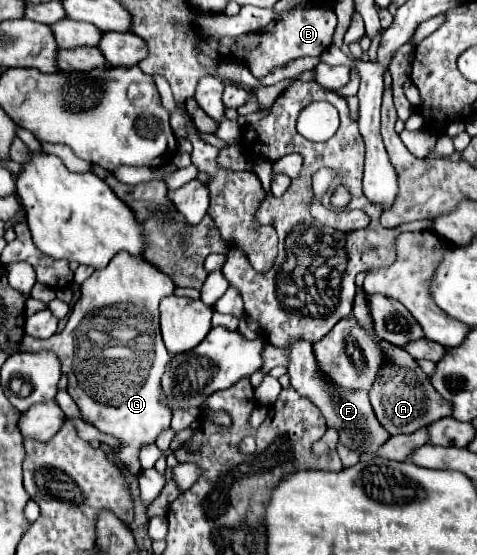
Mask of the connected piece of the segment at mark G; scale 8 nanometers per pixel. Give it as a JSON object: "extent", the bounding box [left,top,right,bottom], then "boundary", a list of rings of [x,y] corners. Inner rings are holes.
{"extent":[24,253,174,475],"boundary":[[[118,253],[104,269],[96,269],[82,283],[82,297],[76,301],[68,323],[62,333],[52,335],[50,339],[34,339],[24,335],[26,351],[50,349],[62,361],[62,373],[68,375],[68,393],[80,407],[84,419],[96,429],[110,433],[122,441],[122,447],[116,449],[116,459],[134,475],[140,473],[138,449],[144,443],[154,443],[156,437],[170,427],[170,409],[160,405],[160,379],[170,361],[170,355],[160,337],[158,325],[158,303],[162,297],[174,293],[172,279],[166,273],[160,273],[152,263],[142,257],[132,257],[128,253]]]}

